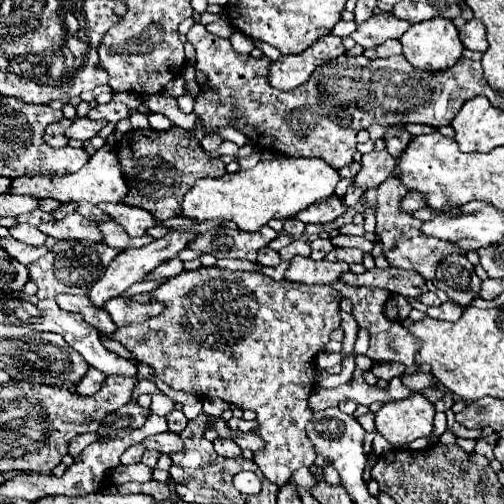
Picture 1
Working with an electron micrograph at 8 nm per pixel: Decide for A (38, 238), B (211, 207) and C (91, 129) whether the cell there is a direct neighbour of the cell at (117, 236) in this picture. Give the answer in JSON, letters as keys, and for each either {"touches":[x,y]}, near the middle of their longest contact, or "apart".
{"A":"apart","B":"apart","C":"apart"}

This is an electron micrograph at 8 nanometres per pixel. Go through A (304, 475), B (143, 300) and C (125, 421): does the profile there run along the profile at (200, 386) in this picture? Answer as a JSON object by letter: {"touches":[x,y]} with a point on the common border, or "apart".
{"A":{"touches":[298,470]},"B":{"touches":[148,318]},"C":"apart"}

